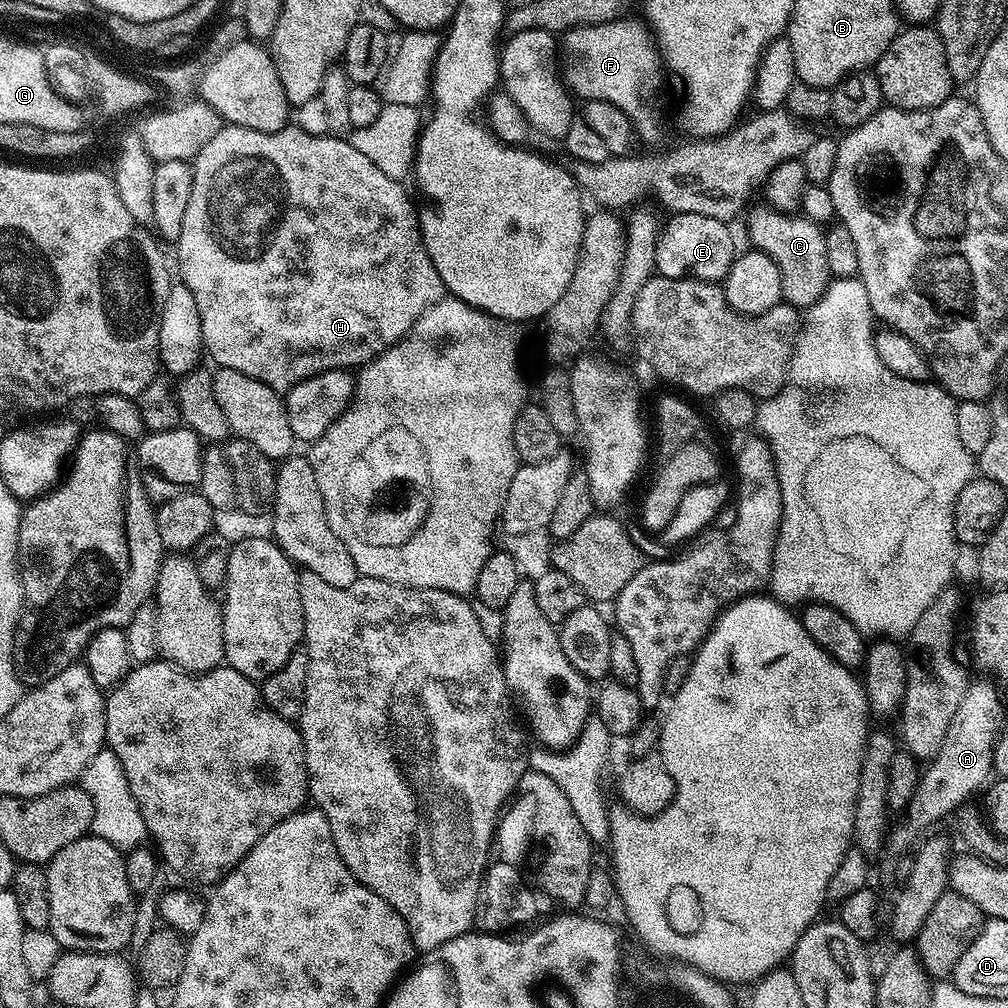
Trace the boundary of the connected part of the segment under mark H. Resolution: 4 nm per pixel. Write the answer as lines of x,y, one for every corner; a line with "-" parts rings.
235,126
221,127
220,132
214,134
214,138
210,138
210,142
206,142
206,146
202,146
202,150
196,155
192,164
190,202
186,206
186,218
182,218
182,234
174,244
174,248
180,251
179,283
186,285
190,294
194,294
194,299
198,301
198,315
202,317
202,338
204,339
204,351
207,359
212,359
216,368
238,370
238,374
246,374
258,382
270,386
276,392
287,394
294,386
298,386
298,382
306,382
306,378
314,378
314,374
322,374
326,370
334,370
335,368
352,370
357,366
367,364
369,360
376,359
388,348
395,348
396,343
405,339
411,333
412,328
418,322
418,318
422,318
422,314
426,314
426,310
430,310
430,306
434,306
440,300
445,299
446,296
442,278
438,274
438,270
434,270
434,262
430,262
430,254
426,254
426,246
420,236
420,218
417,205
415,203
412,205
412,200
408,197
408,192
404,187
405,185
401,181
386,178
386,174
382,174
382,170
378,170
378,166
374,166
374,162
370,162
370,158
366,158
360,151
354,150
352,141
348,138
340,139
332,135
315,136
314,134
306,134
302,129
295,126
289,126
277,132
259,132
258,130

